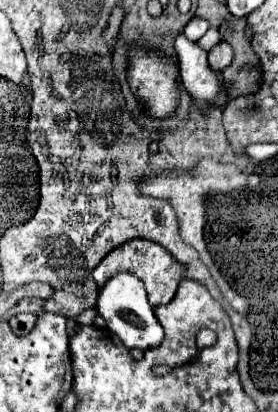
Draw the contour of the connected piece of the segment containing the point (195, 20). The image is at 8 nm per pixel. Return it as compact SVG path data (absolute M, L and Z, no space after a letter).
M198 16L192 17L184 29L184 37L190 41L198 41L206 31L209 29L209 23L203 18Z

